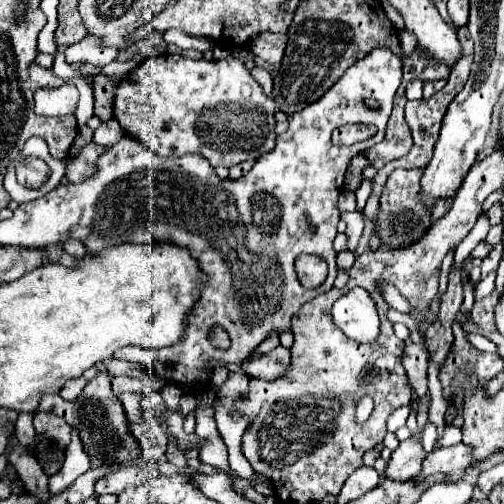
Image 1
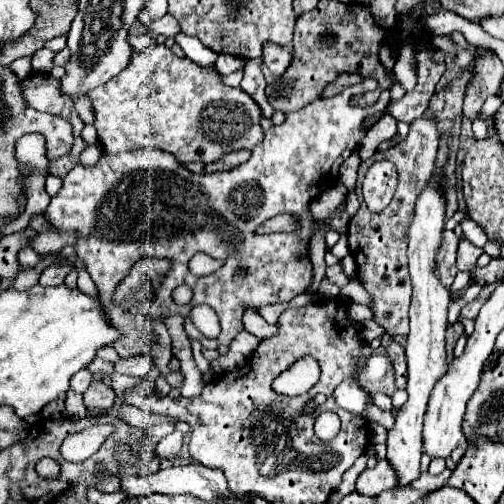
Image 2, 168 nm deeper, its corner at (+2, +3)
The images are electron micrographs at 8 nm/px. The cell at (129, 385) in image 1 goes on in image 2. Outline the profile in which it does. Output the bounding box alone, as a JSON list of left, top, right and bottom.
[115,355,151,377]

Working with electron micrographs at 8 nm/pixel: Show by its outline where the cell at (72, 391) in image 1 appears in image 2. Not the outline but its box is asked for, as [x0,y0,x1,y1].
[70,369,92,394]

